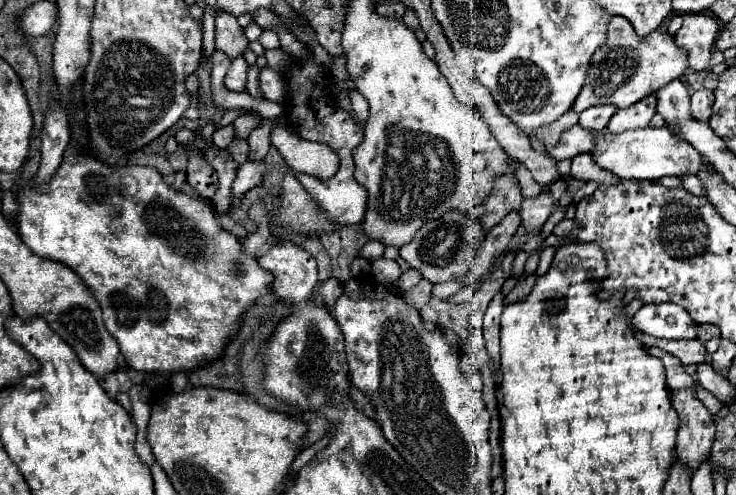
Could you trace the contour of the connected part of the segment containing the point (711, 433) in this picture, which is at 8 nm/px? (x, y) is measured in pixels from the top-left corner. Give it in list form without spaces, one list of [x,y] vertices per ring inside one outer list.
[[[695,389],[673,395],[673,407],[681,419],[677,435],[677,459],[695,473],[709,459],[715,441],[715,423],[705,405],[695,397]]]

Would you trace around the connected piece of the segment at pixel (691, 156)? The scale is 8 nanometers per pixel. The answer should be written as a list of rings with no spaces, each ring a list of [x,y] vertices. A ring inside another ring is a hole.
[[[667,127],[653,129],[631,129],[623,131],[619,135],[613,135],[609,131],[599,131],[595,135],[595,147],[591,149],[593,161],[605,169],[617,175],[619,179],[661,179],[665,175],[695,175],[701,167],[701,155],[691,147],[687,141],[679,141]]]

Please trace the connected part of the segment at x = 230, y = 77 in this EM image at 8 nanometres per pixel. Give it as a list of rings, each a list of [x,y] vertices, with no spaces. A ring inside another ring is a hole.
[[[237,57],[225,75],[225,87],[229,91],[245,91],[247,83],[247,63],[243,57]]]

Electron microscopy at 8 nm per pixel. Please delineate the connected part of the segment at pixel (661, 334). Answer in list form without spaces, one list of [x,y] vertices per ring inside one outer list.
[[[661,303],[659,307],[641,307],[633,317],[631,325],[647,335],[659,339],[695,339],[695,323],[683,307],[675,303]]]

